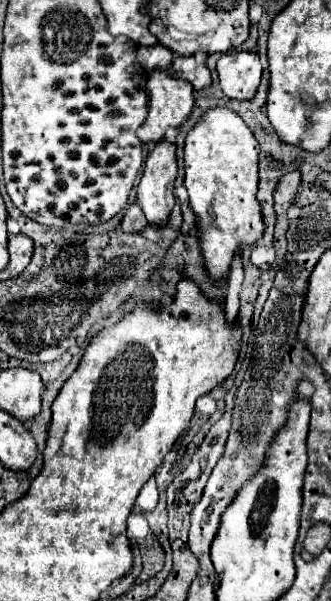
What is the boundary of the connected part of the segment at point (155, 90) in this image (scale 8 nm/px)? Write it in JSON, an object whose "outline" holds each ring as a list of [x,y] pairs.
{"outline":[[[151,70],[147,74],[147,96],[149,96],[149,114],[145,118],[145,124],[137,130],[137,136],[141,142],[159,142],[165,136],[165,130],[169,126],[181,126],[181,122],[191,114],[191,108],[195,104],[193,98],[193,86],[187,80],[173,78],[165,70]]]}

